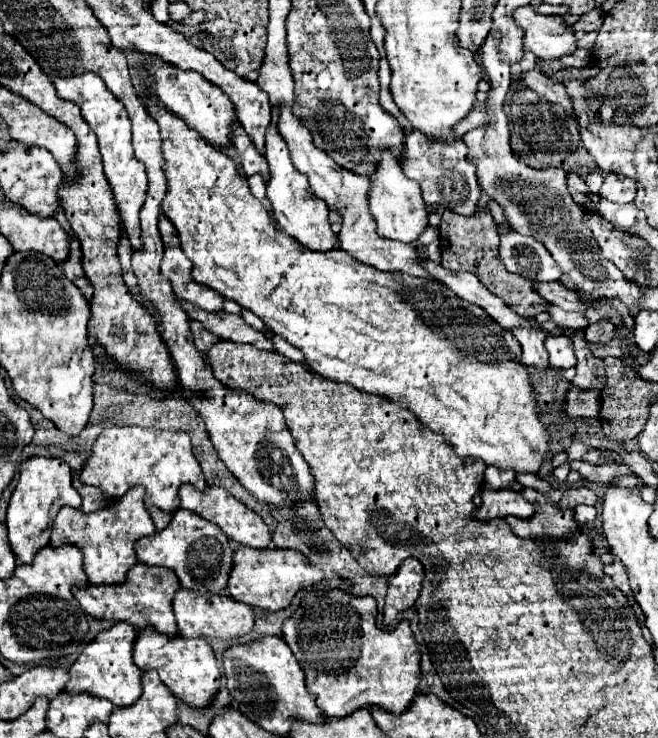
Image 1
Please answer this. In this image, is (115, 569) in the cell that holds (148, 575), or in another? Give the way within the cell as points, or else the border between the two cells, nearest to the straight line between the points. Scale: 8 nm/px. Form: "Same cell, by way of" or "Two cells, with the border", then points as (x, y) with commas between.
Two cells, with the border (89, 583), (97, 585), (122, 583), (125, 580), (125, 575), (128, 573), (128, 570), (134, 564), (136, 564), (137, 561)

